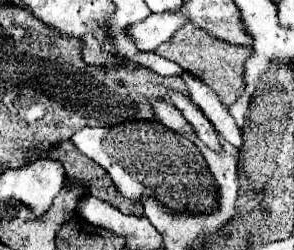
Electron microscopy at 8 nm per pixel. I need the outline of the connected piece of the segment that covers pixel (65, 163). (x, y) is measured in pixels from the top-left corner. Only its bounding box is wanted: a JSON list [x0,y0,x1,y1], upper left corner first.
[24,140,144,216]

